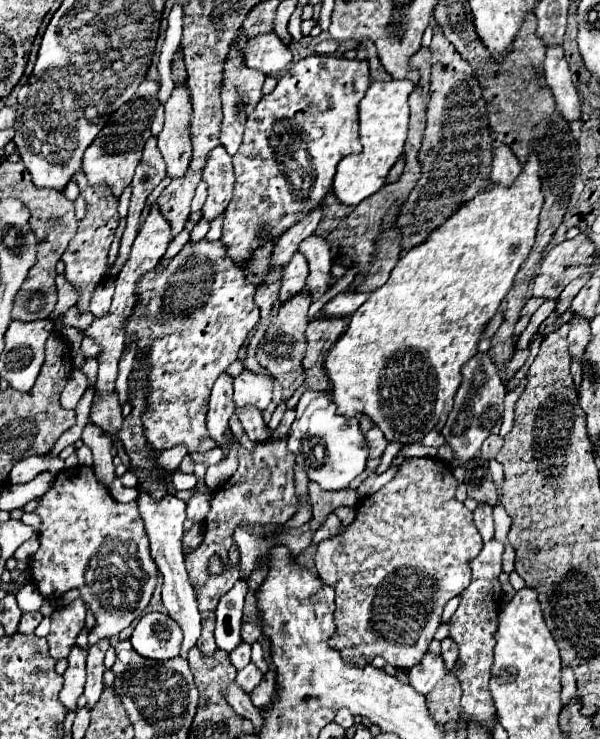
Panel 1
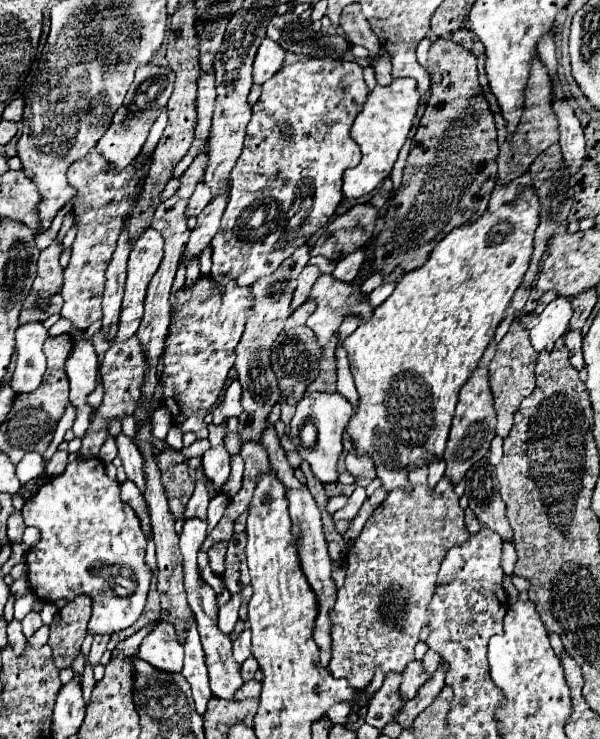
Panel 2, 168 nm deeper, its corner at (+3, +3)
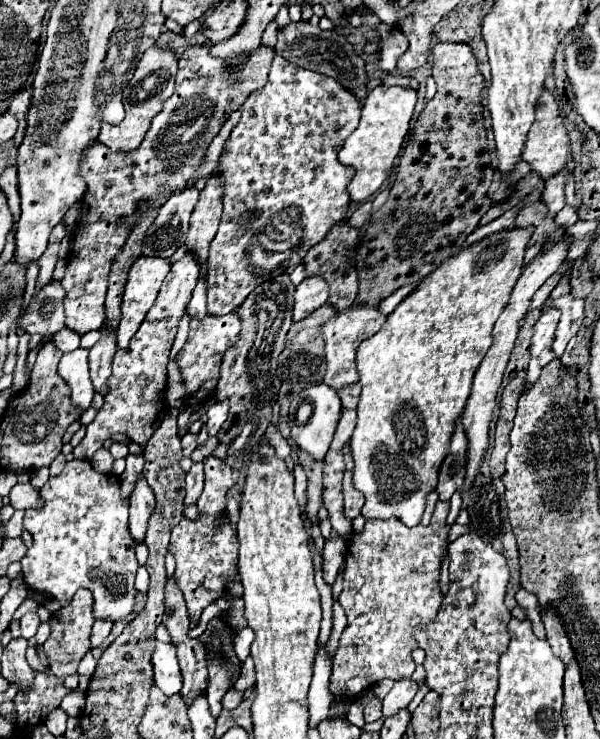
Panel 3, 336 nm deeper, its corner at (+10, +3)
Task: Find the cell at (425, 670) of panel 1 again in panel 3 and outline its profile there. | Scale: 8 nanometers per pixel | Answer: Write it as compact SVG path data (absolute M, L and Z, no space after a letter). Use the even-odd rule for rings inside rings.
M409 677L395 681L393 689L383 699L383 715L389 717L389 715L395 715L399 709L405 709L411 703L411 699L415 697L417 689L419 689L419 683Z

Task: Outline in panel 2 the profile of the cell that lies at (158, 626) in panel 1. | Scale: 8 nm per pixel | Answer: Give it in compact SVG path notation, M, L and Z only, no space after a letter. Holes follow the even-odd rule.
M158 621L156 629L142 641L138 657L168 673L180 673L184 667L184 649L178 643L174 627L166 621Z

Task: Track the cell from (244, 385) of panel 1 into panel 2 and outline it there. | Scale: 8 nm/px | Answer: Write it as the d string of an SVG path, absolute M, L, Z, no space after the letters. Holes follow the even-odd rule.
M232 381L232 385L224 391L224 397L222 397L222 401L218 403L218 407L214 407L214 413L212 413L212 423L214 423L214 425L222 425L222 423L228 421L230 417L240 415L240 411L242 411L240 393L242 393L240 383L238 383L238 381Z

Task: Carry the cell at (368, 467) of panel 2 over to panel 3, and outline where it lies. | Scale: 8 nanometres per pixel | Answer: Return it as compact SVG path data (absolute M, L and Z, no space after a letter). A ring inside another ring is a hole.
M345 471L345 475L343 475L343 495L345 495L345 515L349 519L357 517L361 513L361 507L363 507L365 497L359 495L359 491L355 489L349 471Z

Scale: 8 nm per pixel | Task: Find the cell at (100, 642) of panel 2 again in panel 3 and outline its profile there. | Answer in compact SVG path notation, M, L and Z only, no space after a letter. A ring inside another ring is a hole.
M95 621L93 629L91 629L91 647L99 647L103 643L103 639L109 635L113 623L109 621Z

